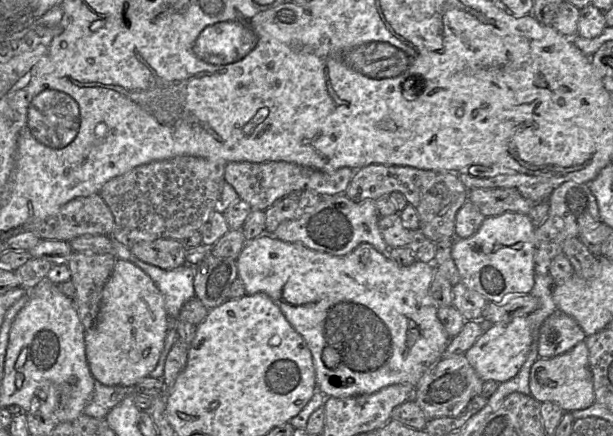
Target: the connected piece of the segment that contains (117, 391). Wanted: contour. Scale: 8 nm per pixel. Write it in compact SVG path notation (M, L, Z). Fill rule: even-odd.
M94 382L94 391L83 414L93 418L105 418L109 411L124 398L136 394L135 386L105 386Z

